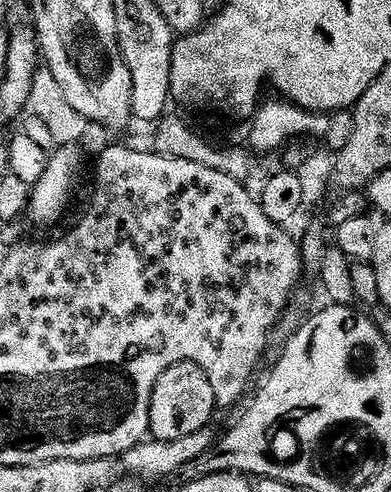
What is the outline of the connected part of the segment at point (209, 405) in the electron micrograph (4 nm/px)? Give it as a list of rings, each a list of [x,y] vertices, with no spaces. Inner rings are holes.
[[[179,362],[157,376],[149,411],[149,430],[152,439],[187,438],[187,434],[195,434],[199,430],[210,427],[209,419],[212,418],[213,411],[218,411],[218,408],[215,390],[211,390],[211,382],[204,370],[191,362]]]

